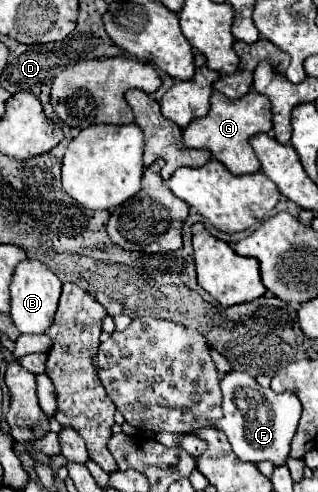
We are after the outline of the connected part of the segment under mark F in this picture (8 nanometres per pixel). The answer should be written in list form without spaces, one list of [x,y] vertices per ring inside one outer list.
[[[228,372],[220,378],[222,388],[222,412],[224,416],[218,420],[216,428],[220,428],[228,442],[232,444],[234,454],[242,462],[262,462],[270,460],[276,466],[282,466],[290,452],[292,436],[296,434],[296,426],[302,414],[300,400],[294,392],[276,394],[270,388],[262,388],[256,378],[248,372]]]

